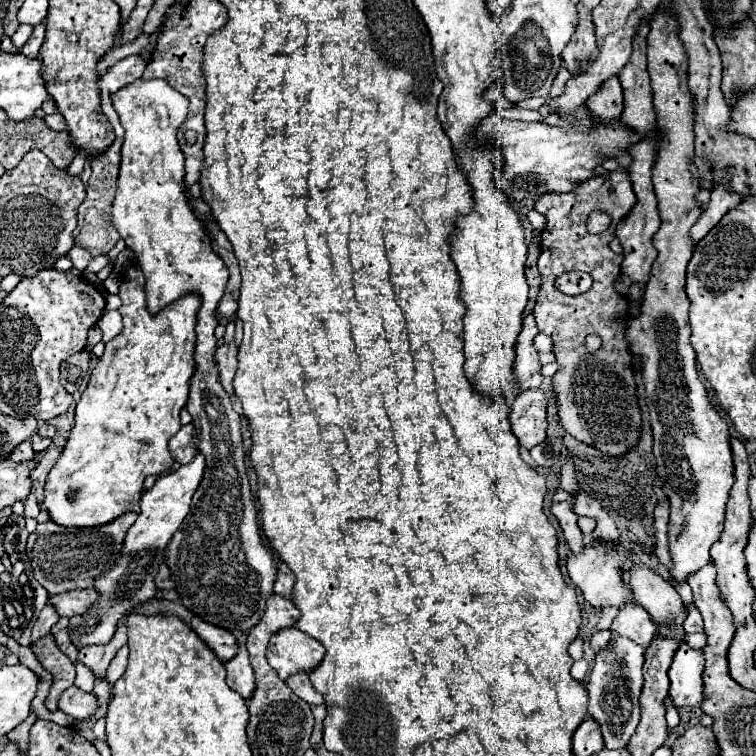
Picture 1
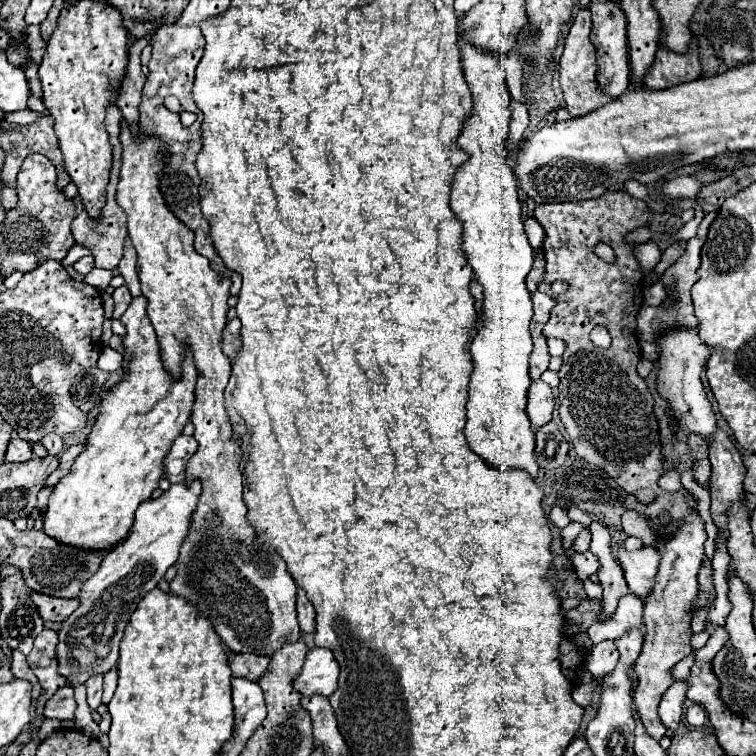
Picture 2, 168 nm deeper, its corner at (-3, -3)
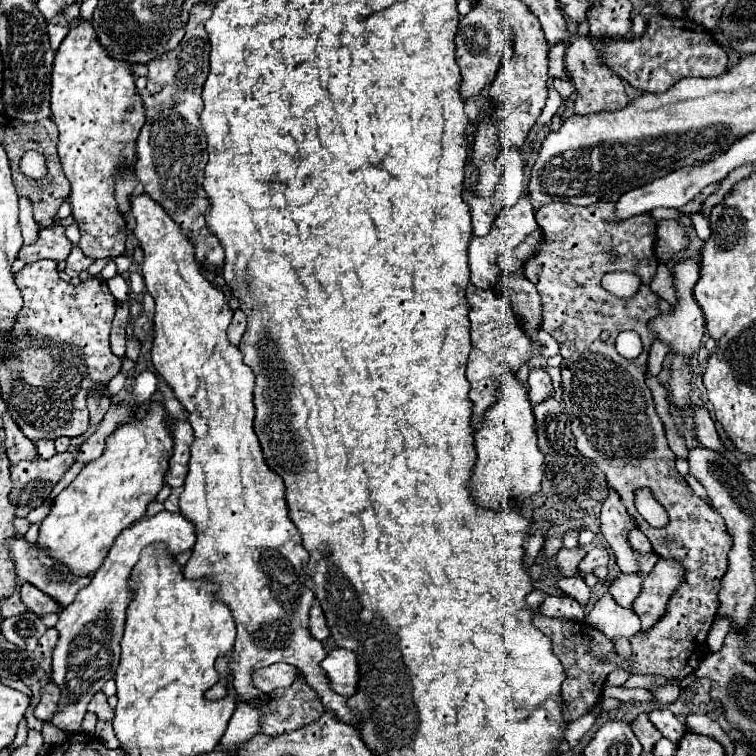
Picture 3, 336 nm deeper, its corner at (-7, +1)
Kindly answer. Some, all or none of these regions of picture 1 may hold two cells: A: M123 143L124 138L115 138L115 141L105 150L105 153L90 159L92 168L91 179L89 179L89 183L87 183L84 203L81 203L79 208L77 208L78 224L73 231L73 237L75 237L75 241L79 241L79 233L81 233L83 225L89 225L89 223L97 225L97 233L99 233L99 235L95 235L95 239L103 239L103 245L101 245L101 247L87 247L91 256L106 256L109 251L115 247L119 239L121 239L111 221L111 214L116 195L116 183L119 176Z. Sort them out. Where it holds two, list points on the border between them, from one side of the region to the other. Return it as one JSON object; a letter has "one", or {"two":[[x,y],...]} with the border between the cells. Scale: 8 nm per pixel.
{"A":"one"}

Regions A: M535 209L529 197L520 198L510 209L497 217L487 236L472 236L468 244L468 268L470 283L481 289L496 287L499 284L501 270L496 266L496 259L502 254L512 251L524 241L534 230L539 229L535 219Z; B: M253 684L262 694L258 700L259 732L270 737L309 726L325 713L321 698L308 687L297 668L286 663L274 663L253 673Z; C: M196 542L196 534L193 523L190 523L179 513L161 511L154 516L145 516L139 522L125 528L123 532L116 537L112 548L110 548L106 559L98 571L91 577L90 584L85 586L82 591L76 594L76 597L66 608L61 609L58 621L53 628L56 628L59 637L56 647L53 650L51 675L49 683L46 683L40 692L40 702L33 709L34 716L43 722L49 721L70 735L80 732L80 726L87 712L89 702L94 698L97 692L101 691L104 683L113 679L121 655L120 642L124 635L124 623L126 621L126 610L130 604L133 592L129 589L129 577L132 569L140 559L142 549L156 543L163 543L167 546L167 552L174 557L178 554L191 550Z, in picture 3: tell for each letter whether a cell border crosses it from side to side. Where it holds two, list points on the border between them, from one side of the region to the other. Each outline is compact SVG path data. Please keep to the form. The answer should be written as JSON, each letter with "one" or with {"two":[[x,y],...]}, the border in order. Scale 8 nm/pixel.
{"A":"one","B":{"two":[[299,674],[287,687],[276,688],[262,695]]},"C":{"two":[[50,679],[59,690],[60,695],[57,699],[57,706],[49,721]]}}

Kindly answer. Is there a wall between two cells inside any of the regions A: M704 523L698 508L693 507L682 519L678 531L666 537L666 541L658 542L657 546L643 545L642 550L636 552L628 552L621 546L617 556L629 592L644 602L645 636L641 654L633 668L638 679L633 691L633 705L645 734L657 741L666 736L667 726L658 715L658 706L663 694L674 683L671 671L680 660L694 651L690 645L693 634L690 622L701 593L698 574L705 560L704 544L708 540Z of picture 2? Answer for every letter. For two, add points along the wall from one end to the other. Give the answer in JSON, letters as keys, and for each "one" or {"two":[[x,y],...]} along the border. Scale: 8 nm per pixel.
{"A":{"two":[[654,547],[659,554],[657,572],[652,591],[643,599]]}}

